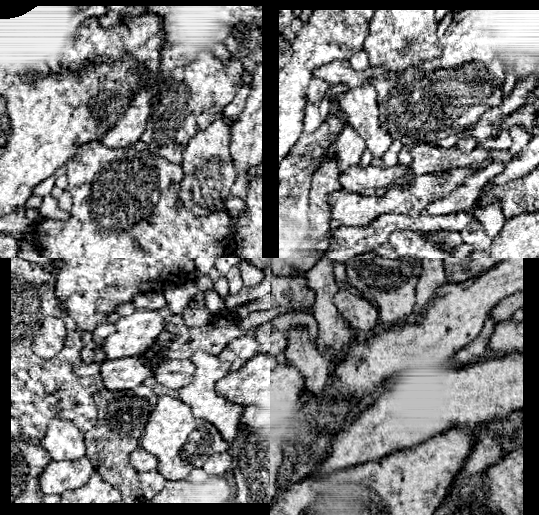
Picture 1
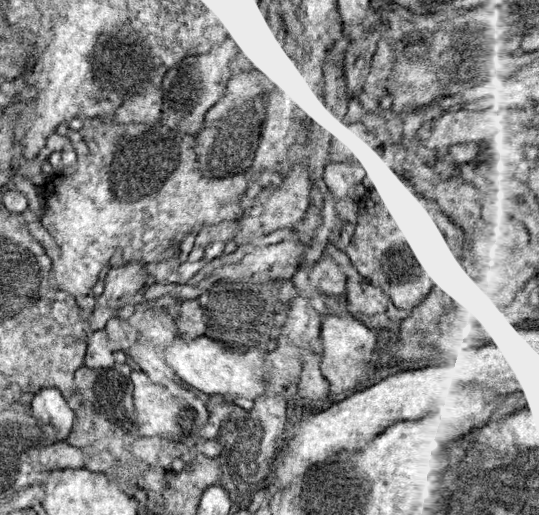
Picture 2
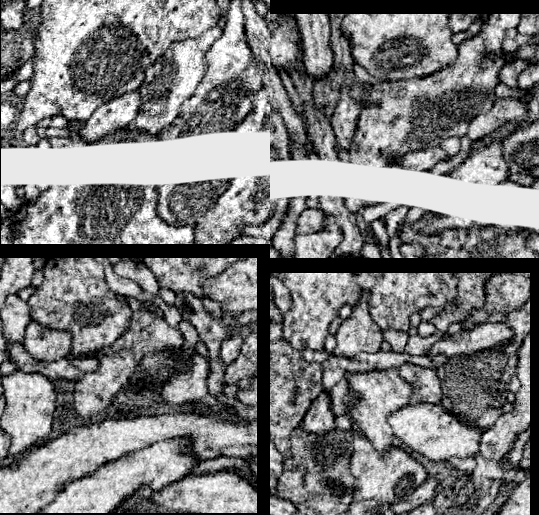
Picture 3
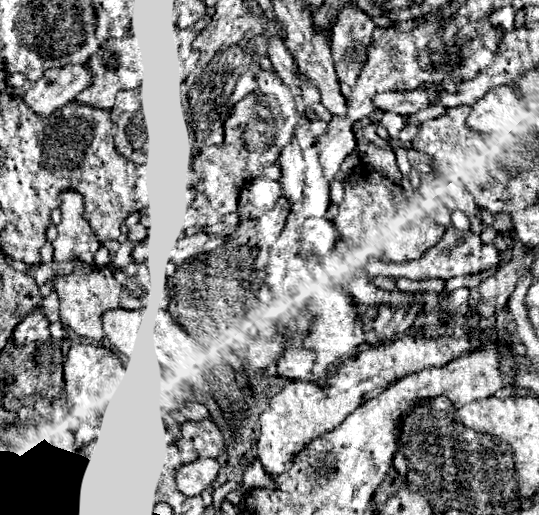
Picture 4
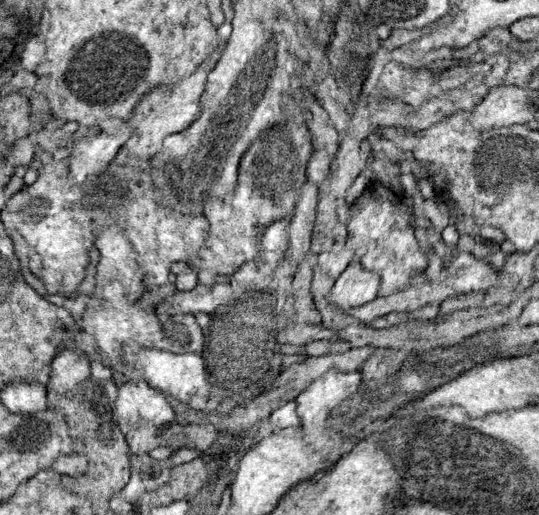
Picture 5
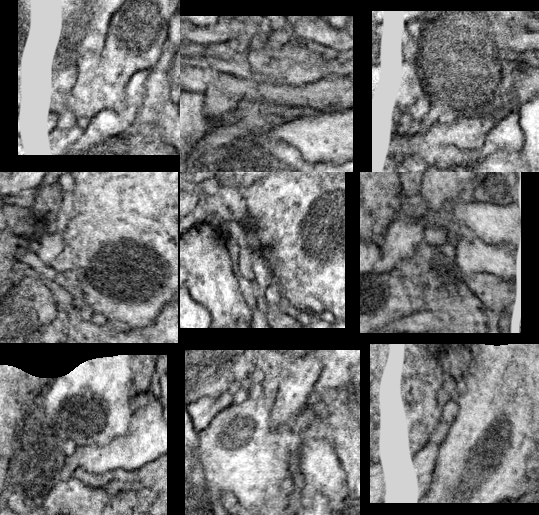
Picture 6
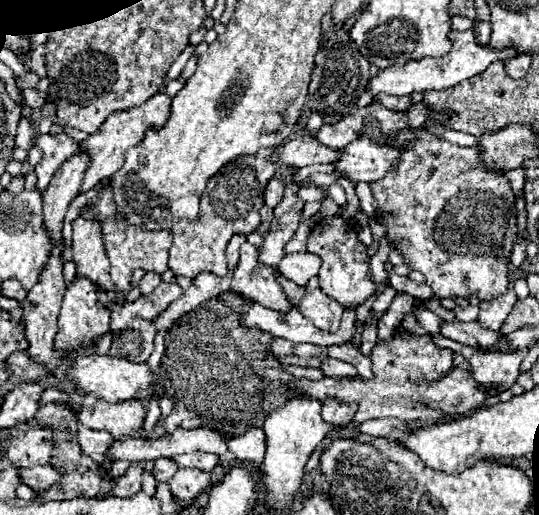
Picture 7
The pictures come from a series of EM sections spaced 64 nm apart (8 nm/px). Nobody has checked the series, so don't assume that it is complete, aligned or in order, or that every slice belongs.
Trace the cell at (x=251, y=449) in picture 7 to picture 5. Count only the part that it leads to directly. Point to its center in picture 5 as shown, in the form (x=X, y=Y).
(x=286, y=417)

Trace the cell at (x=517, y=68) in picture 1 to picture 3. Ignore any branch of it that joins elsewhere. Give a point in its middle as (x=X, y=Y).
(x=535, y=74)

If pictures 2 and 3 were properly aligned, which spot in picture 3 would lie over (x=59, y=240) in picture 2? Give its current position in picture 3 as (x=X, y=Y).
(x=288, y=289)

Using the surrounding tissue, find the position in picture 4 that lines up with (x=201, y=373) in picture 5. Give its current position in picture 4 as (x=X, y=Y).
(x=173, y=330)

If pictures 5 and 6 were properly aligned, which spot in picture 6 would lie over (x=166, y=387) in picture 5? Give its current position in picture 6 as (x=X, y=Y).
(x=501, y=242)

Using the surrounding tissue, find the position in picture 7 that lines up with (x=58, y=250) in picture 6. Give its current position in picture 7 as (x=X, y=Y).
(x=26, y=58)

